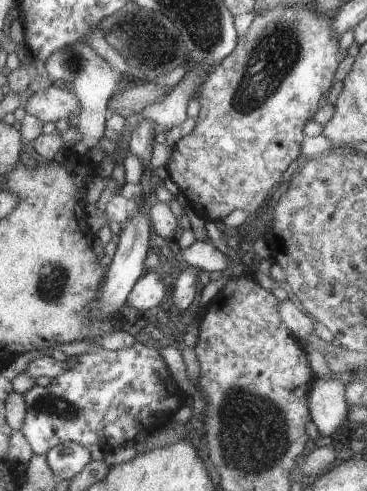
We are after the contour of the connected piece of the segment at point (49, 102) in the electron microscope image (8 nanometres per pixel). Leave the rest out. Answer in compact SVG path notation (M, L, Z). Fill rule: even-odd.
M51 85L45 90L33 92L23 103L27 115L45 122L68 122L80 111L80 100L69 89Z

